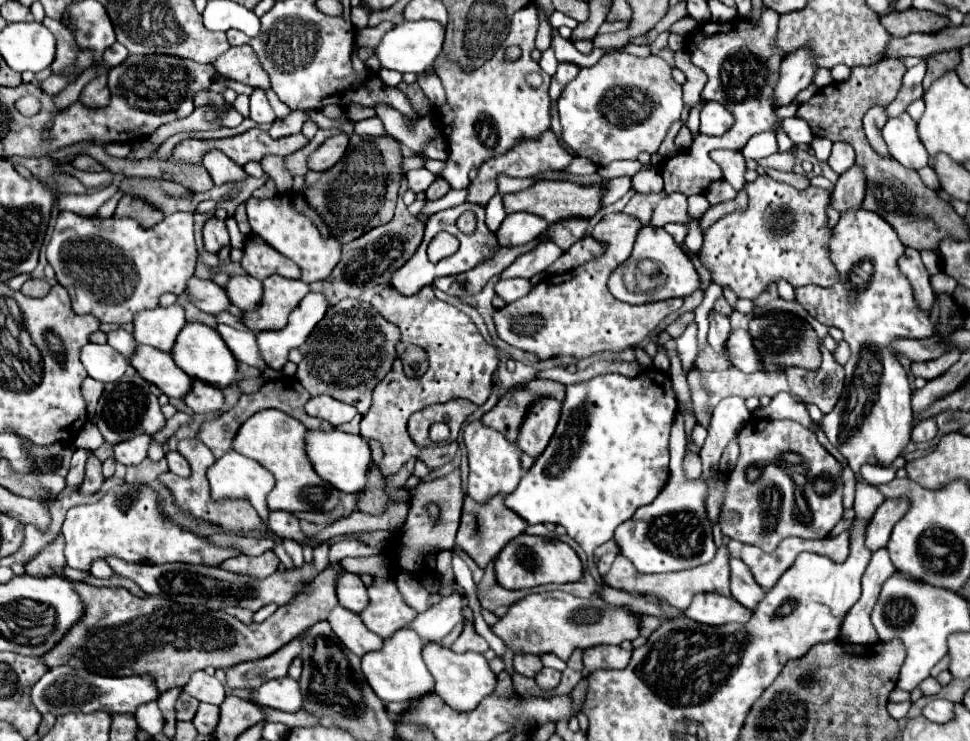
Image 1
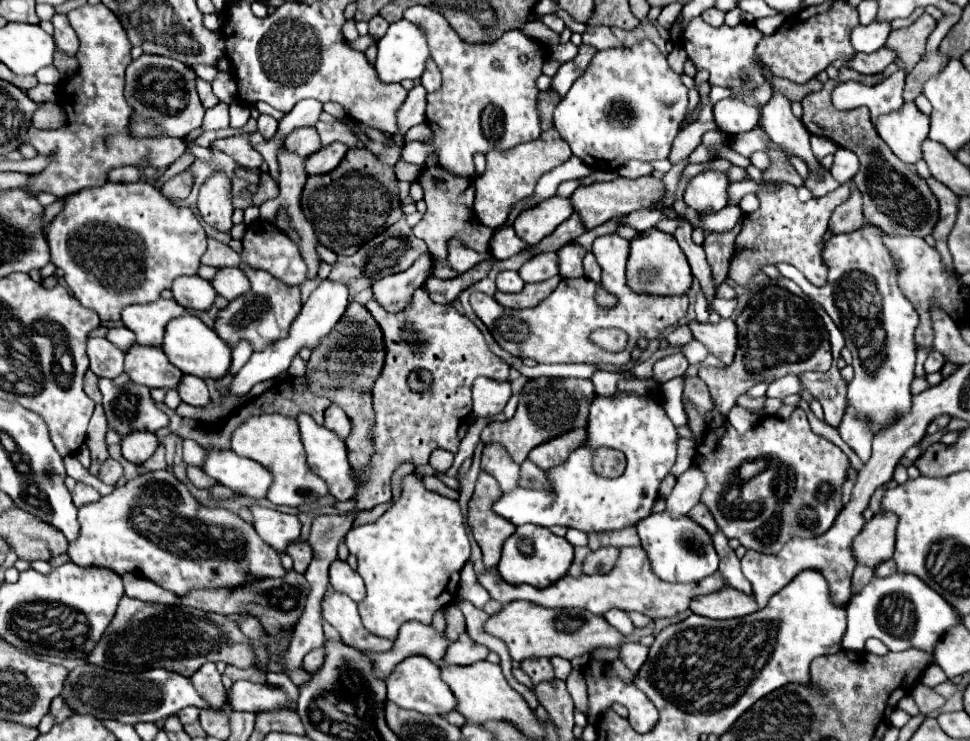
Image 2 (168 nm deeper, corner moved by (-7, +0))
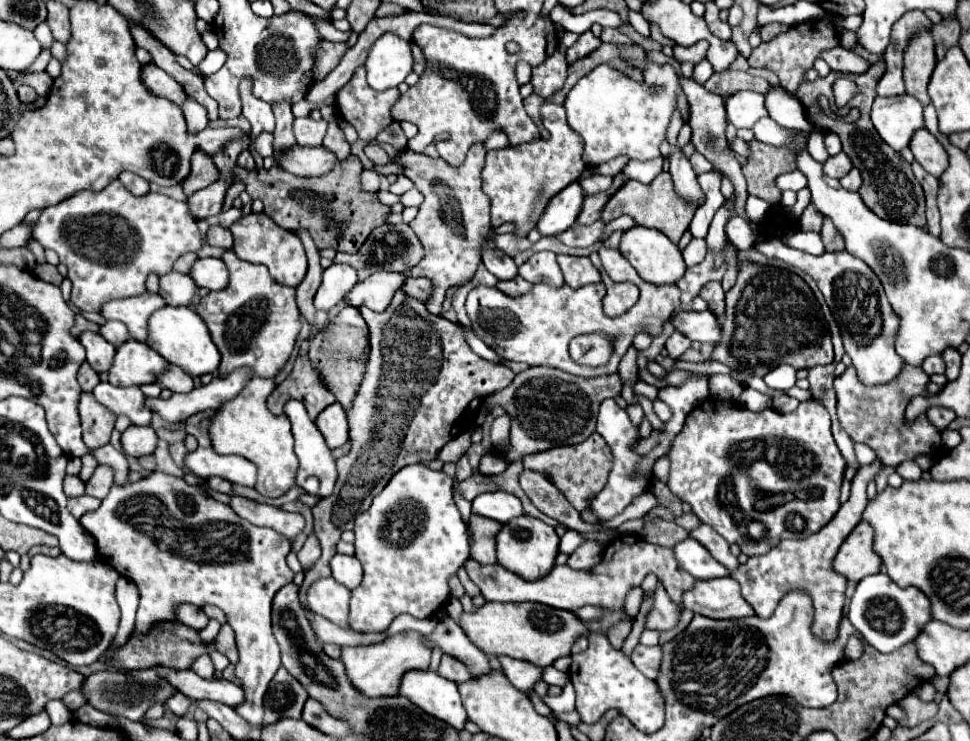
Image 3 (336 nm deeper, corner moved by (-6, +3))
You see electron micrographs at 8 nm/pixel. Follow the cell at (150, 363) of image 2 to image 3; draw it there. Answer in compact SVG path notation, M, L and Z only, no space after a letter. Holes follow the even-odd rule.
M129 339L117 347L109 369L109 383L115 387L145 385L157 381L167 361L147 343Z

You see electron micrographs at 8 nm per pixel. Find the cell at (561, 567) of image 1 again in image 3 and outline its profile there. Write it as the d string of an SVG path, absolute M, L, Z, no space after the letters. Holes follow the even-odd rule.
M529 515L503 523L503 529L497 533L497 561L505 569L519 573L523 579L531 579L531 581L545 577L551 571L551 567L555 565L557 547L559 547L559 537L555 529Z

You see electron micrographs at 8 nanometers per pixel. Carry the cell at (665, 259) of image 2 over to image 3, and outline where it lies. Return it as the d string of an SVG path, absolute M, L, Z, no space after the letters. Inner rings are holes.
M631 227L627 231L623 231L621 235L621 243L619 243L619 251L621 255L637 269L639 277L643 281L655 283L655 285L665 285L665 283L677 283L683 273L685 273L685 263L681 257L681 251L675 243L671 243L661 231L657 229L649 229L649 227Z

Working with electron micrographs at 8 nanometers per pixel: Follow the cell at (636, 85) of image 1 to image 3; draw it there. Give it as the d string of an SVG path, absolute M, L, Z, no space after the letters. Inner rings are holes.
M649 57L641 83L629 79L617 69L611 69L609 65L599 65L585 75L569 91L565 101L567 123L583 139L583 163L587 167L595 167L619 155L627 155L637 161L659 157L659 145L665 139L665 129L673 109L677 107L675 91L679 89L679 79L673 67L657 65ZM651 87L659 87L659 91L651 91Z

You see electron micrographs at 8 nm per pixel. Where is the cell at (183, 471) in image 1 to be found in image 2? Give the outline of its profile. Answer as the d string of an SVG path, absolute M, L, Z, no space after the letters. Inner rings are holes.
M188 466L186 468L186 476L190 478L190 482L196 486L196 488L210 488L210 484L214 486L216 480L210 478L202 468L196 468L196 466Z

